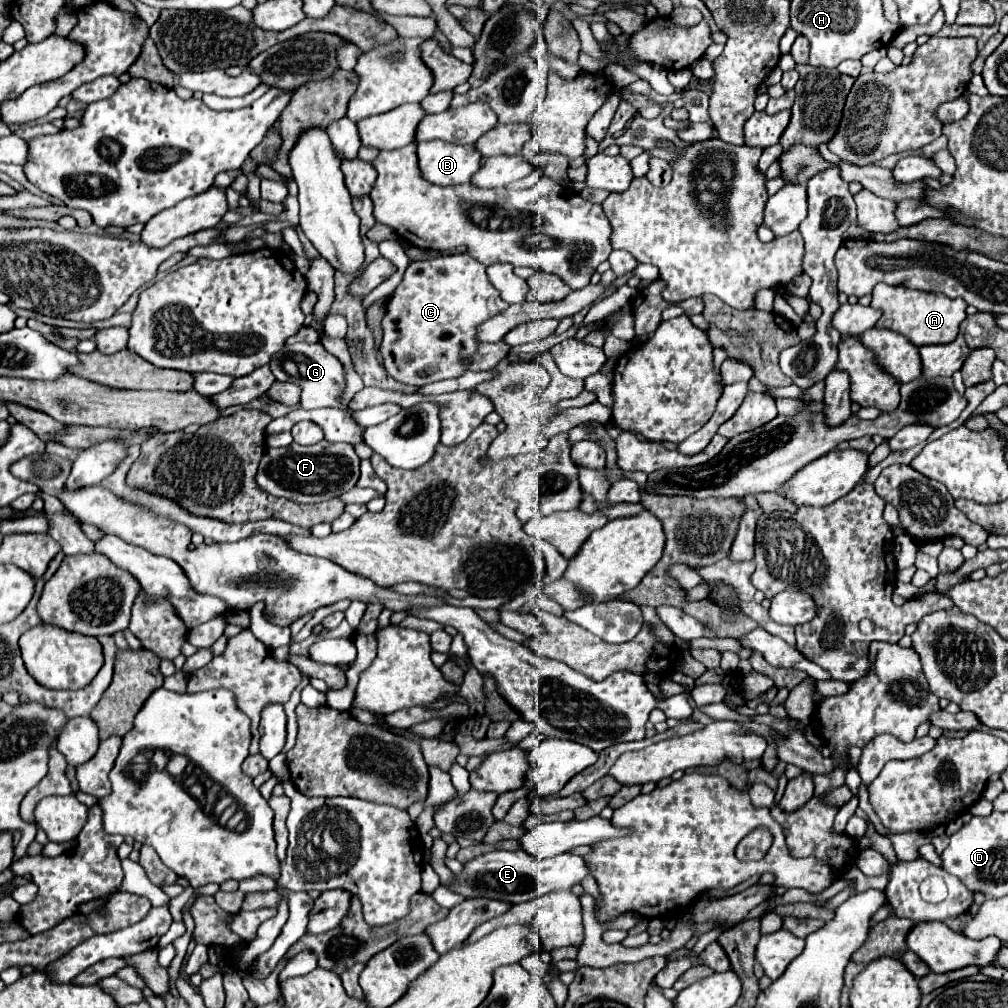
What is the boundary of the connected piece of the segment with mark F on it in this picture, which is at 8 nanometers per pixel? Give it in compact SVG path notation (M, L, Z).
M320 440L312 446L290 444L286 448L266 448L258 472L256 484L260 490L272 496L284 496L292 502L314 504L340 496L342 492L356 486L360 476L360 458L350 444L332 444Z

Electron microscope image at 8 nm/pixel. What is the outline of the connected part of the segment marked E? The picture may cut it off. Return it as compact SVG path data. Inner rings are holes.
M494 850L482 856L476 856L474 860L464 864L464 870L456 874L456 884L450 886L450 890L462 894L464 898L474 898L474 896L486 896L510 904L520 904L534 900L538 896L544 896L548 892L558 892L558 890L572 890L572 886L582 884L586 876L590 876L592 870L588 870L588 862L584 856L566 852L554 858L544 858L536 860L534 856L528 856L524 850L508 852L508 850Z

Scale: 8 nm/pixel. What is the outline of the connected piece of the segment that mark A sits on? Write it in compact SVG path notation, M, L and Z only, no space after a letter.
M886 284L874 286L870 306L882 310L882 318L876 322L876 328L888 328L900 332L916 346L952 342L958 336L960 322L966 318L964 300L952 300L944 294L918 292L918 290L908 290L902 286L886 286Z

